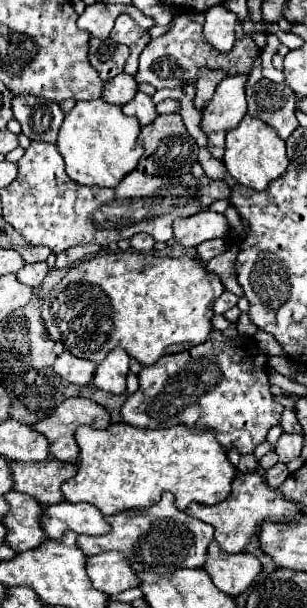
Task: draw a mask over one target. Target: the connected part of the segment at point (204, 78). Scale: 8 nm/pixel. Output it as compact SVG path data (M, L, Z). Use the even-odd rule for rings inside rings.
M203 69L201 75L199 75L199 81L197 81L197 93L195 93L195 109L203 111L203 107L211 101L213 93L215 93L215 87L221 83L225 75L219 73L219 71L207 71Z

